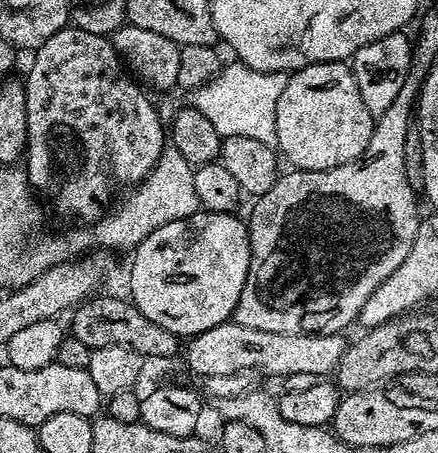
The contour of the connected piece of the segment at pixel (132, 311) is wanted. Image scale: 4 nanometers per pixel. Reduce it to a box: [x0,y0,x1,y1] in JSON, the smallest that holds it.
[69,295,182,360]

